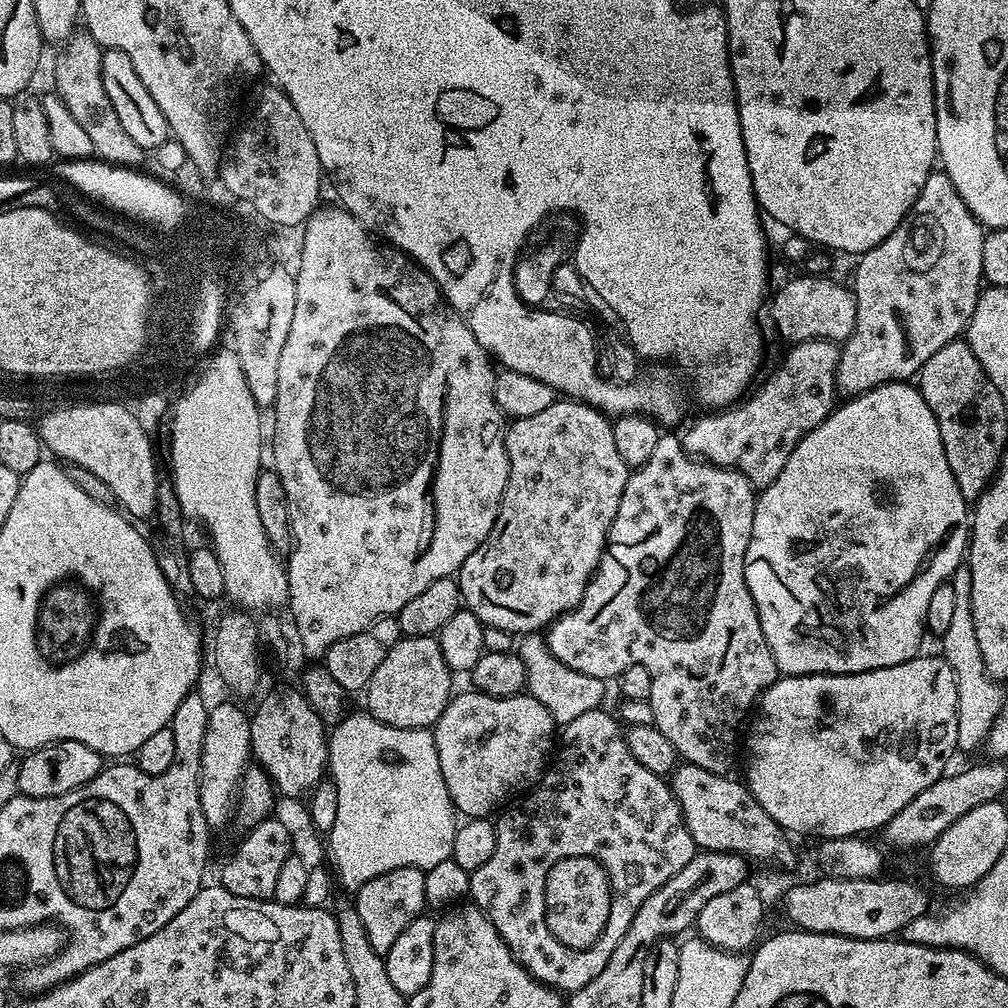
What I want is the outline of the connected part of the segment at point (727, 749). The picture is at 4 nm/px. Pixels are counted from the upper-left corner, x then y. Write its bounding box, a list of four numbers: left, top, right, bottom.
[546,435,778,776]

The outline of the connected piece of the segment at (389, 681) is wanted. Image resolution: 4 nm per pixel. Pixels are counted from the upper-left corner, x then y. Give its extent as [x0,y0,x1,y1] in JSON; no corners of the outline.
[366,636,454,729]

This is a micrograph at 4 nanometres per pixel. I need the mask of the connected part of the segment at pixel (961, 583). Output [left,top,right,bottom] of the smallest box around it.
[942,566,1006,753]

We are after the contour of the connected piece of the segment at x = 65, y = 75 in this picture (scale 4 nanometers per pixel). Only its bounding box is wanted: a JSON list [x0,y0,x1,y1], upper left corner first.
[54,30,146,169]

